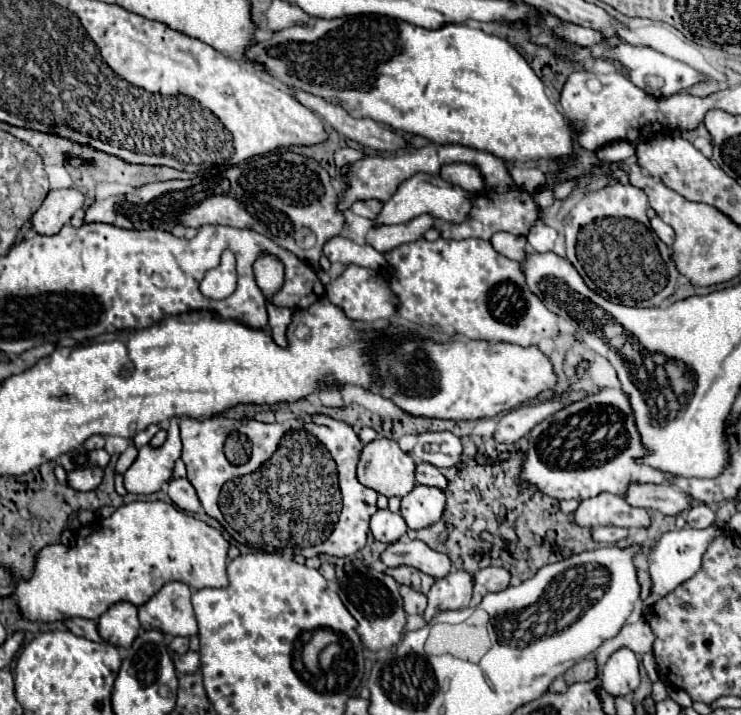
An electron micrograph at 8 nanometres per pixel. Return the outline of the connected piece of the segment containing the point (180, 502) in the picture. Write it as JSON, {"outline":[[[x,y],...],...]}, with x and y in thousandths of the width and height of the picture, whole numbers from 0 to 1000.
{"outline":[[[233,670],[233,673],[228,673],[225,692],[247,715],[266,717],[271,712],[271,703],[266,698],[266,690],[263,690],[260,678],[252,670]]]}

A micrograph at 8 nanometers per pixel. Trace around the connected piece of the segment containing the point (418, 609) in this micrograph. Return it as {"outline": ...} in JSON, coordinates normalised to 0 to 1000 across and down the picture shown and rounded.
{"outline":[[[541,821],[541,835],[544,835],[544,843],[547,843],[547,855],[549,860],[568,860],[576,849],[576,835],[571,829],[563,829],[557,827],[555,821]]]}

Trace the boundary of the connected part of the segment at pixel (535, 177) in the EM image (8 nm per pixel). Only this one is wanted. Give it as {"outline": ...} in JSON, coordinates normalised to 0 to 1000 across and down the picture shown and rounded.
{"outline":[[[684,231],[684,234],[690,239],[690,245],[692,245],[695,259],[709,264],[717,273],[738,259],[735,242],[730,236],[725,236],[725,234],[709,234],[709,231]]]}

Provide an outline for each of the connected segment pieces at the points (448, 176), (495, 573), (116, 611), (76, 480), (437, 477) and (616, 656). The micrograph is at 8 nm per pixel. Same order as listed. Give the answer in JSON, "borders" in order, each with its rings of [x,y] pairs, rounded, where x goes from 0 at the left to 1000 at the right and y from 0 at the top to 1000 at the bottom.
{"borders":[[[[609,228],[609,231],[601,231],[595,236],[595,248],[601,253],[611,256],[611,259],[619,259],[622,264],[628,264],[636,273],[649,270],[652,262],[655,262],[649,239],[641,231],[633,231],[633,228]]],[[[652,793],[638,801],[638,838],[636,849],[644,849],[657,829],[676,827],[687,818],[690,801],[679,793]]],[[[158,843],[147,849],[131,869],[134,888],[155,905],[174,905],[188,880],[185,852],[177,843]]],[[[126,653],[126,656],[104,656],[90,662],[93,678],[104,687],[126,687],[128,681],[134,681],[136,670],[139,670],[139,656],[136,653]]],[[[563,648],[560,664],[563,664],[563,673],[565,673],[568,678],[590,681],[590,684],[595,684],[595,687],[601,687],[601,681],[603,681],[601,664],[598,664],[587,650],[582,650],[582,648]]],[[[833,908],[816,927],[814,964],[825,975],[843,975],[862,961],[862,924],[852,908]]]]}

